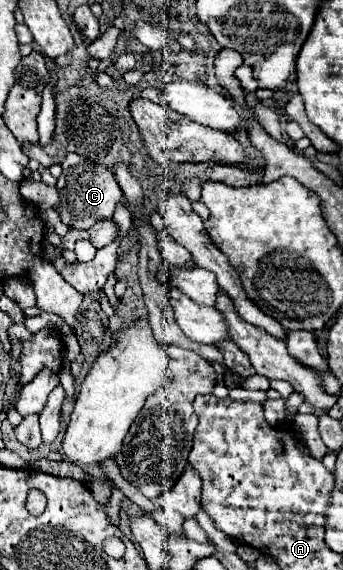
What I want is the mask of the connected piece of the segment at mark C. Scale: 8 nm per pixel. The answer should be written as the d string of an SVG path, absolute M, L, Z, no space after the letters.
M76 154L66 156L66 160L62 162L62 176L56 182L56 190L60 194L60 204L58 204L56 212L68 228L88 230L98 220L110 220L116 204L124 200L124 194L112 174L112 170L98 166L94 162L88 162Z

